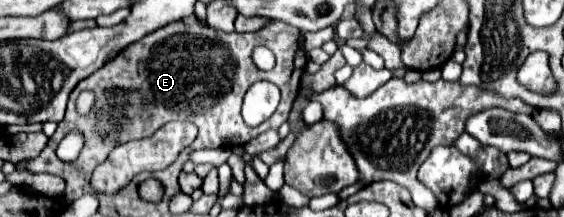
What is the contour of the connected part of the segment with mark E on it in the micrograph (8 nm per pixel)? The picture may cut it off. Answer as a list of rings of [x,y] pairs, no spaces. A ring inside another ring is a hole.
[[[188,16],[184,20],[172,22],[148,36],[144,36],[140,42],[134,42],[116,56],[114,62],[104,64],[100,70],[96,70],[90,78],[84,78],[74,90],[68,100],[68,110],[64,120],[58,124],[54,136],[48,140],[46,148],[30,162],[18,164],[18,170],[28,172],[50,172],[58,174],[66,180],[66,194],[64,198],[78,198],[84,192],[92,192],[92,168],[106,160],[108,152],[116,148],[122,142],[142,138],[138,116],[138,102],[148,102],[154,116],[168,116],[168,120],[190,120],[198,128],[198,136],[192,142],[190,150],[198,148],[220,148],[220,146],[244,146],[258,134],[278,128],[284,120],[288,120],[288,114],[292,110],[292,104],[300,90],[300,78],[306,68],[306,54],[300,50],[300,30],[292,28],[284,22],[274,22],[258,32],[232,32],[224,34],[218,30],[212,30],[208,26],[196,24],[196,16]],[[256,46],[266,46],[276,56],[276,66],[270,72],[262,72],[252,62],[252,52]],[[258,80],[268,80],[276,84],[282,92],[280,106],[272,114],[270,120],[264,124],[250,128],[244,124],[240,108],[246,90],[250,84]],[[80,90],[92,90],[96,92],[96,106],[90,116],[78,116],[76,112],[76,98]],[[136,94],[136,96],[126,96]],[[186,98],[194,100],[202,98],[200,106],[194,104],[192,112],[186,114]],[[78,128],[86,138],[86,148],[82,150],[80,158],[72,164],[56,160],[56,146],[58,142],[72,130]]]

